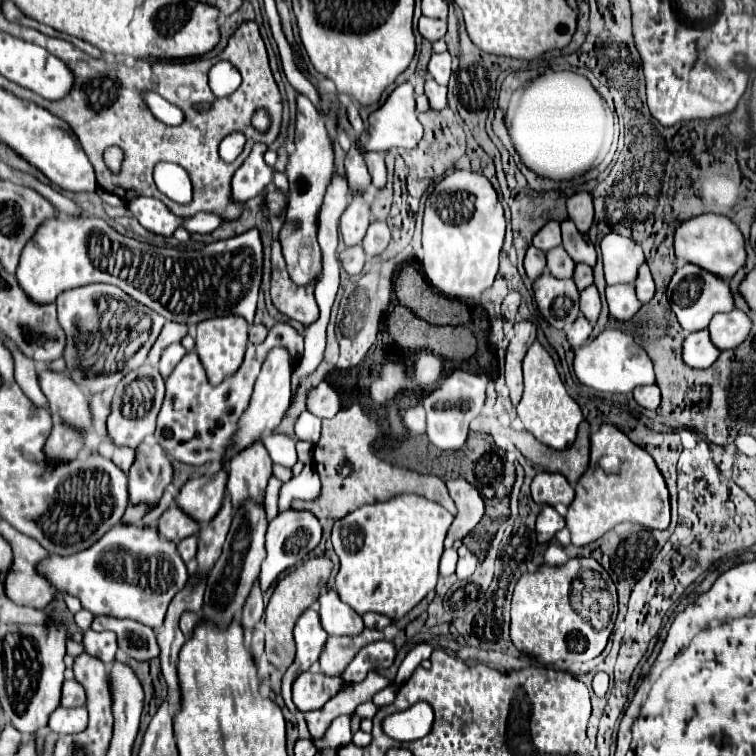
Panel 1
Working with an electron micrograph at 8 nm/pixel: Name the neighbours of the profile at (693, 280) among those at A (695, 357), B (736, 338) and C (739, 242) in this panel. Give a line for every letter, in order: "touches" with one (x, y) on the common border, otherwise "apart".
A: touches (697, 330)
B: touches (719, 312)
C: touches (704, 269)

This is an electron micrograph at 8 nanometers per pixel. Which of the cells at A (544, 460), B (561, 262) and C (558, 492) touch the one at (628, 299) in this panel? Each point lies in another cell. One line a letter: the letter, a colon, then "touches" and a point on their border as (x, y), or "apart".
A: apart
B: apart
C: apart

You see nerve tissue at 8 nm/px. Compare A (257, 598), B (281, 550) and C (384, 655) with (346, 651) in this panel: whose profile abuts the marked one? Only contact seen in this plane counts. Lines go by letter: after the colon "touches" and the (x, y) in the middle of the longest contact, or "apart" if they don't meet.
A: apart
B: apart
C: touches (356, 654)

